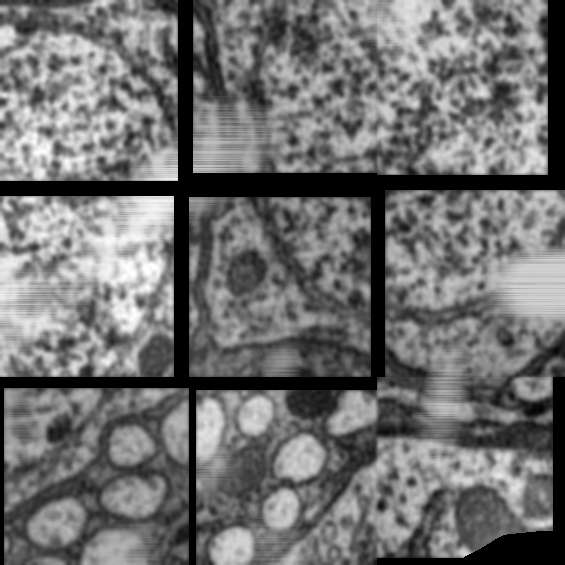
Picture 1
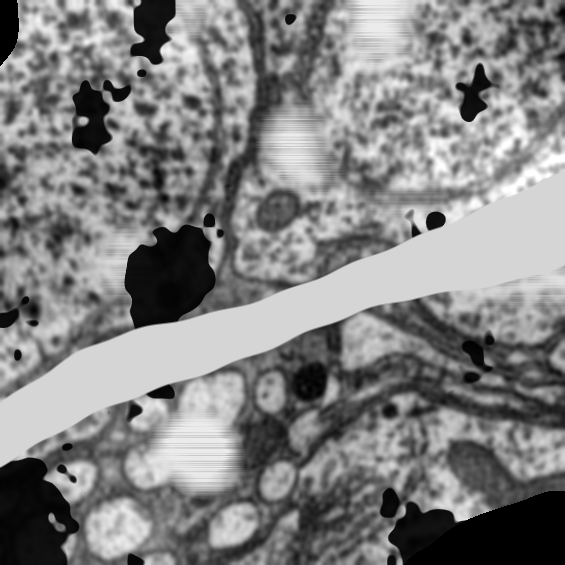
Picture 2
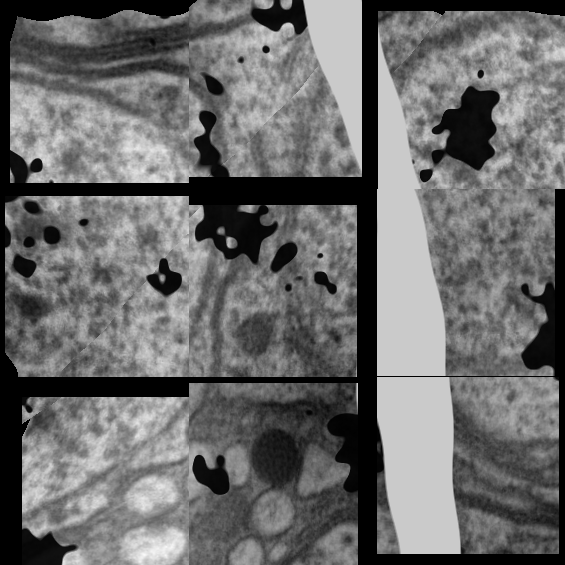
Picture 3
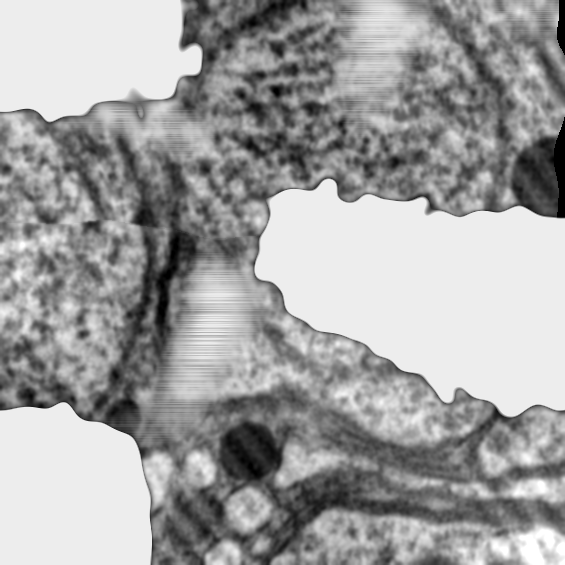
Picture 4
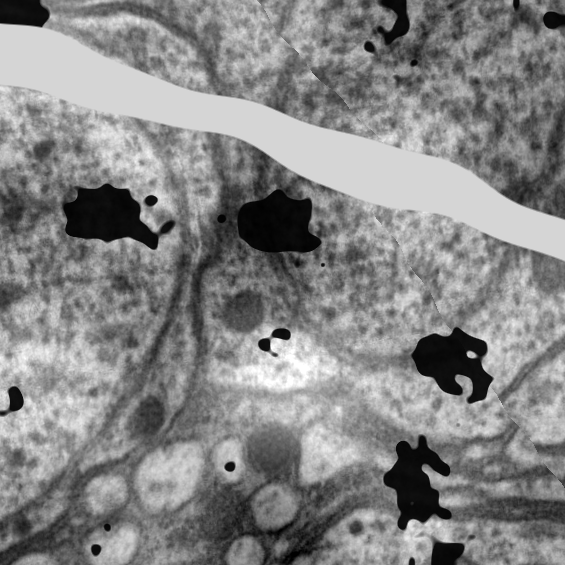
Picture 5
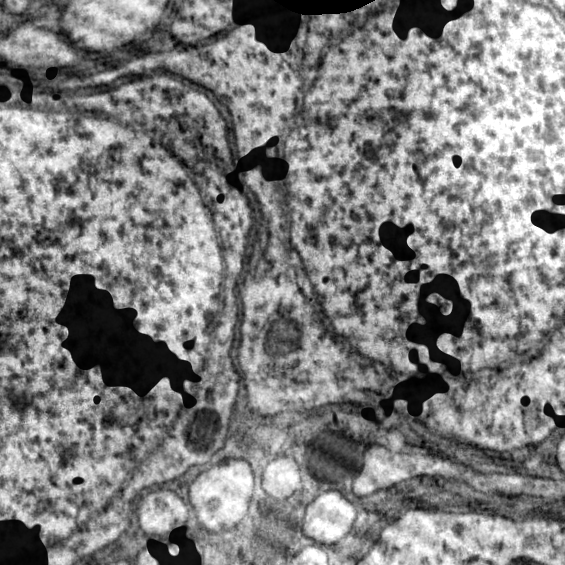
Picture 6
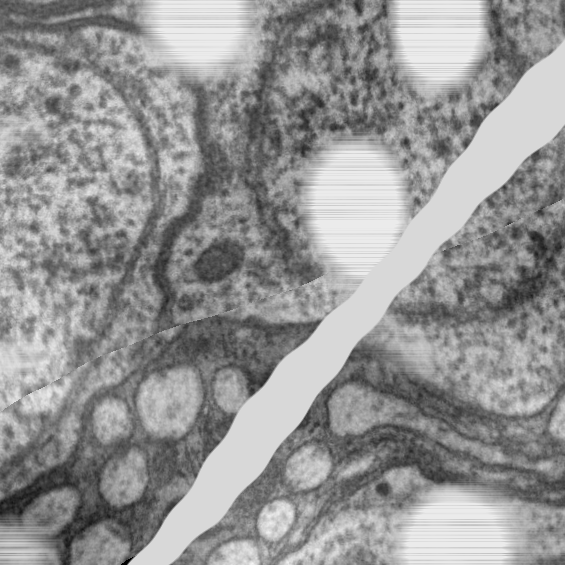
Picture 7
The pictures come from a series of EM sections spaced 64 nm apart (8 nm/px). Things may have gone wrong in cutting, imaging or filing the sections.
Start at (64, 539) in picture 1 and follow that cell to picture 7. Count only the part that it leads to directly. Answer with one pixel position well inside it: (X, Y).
(50, 514)

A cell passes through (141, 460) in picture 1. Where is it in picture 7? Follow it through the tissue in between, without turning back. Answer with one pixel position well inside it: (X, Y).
(112, 418)

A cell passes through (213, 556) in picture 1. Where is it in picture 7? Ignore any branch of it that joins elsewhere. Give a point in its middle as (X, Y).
(236, 562)

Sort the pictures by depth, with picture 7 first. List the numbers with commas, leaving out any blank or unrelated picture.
7, 2, 5, 3, 4, 6, 1

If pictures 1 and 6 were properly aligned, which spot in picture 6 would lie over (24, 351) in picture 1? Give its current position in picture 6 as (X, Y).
(68, 428)

